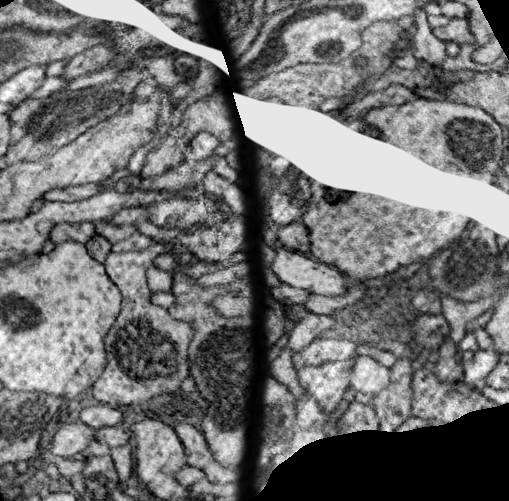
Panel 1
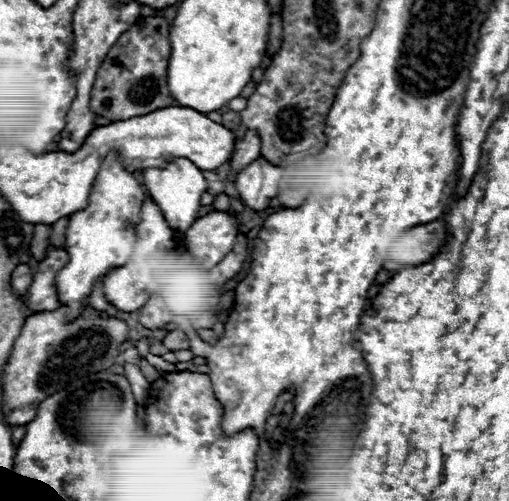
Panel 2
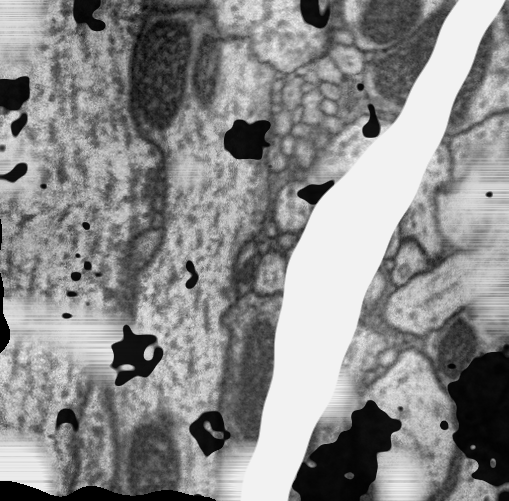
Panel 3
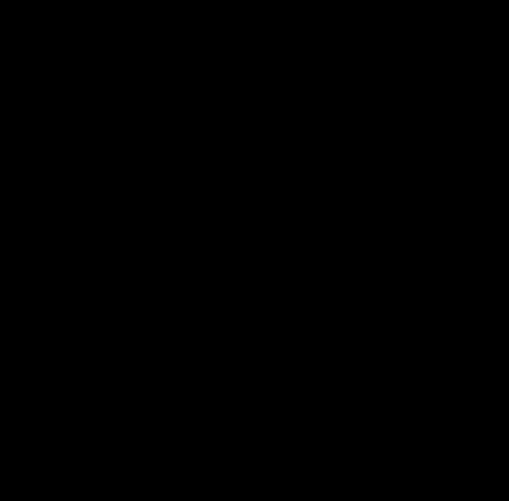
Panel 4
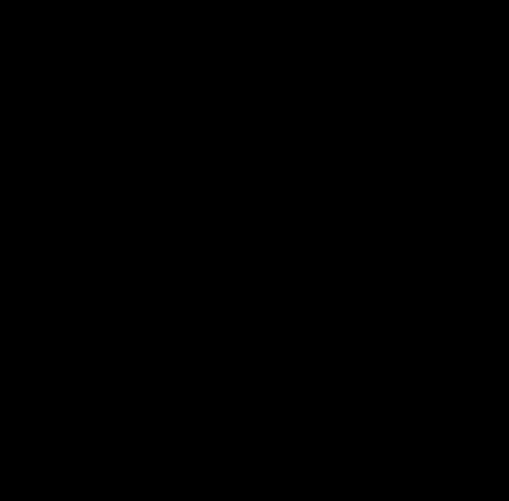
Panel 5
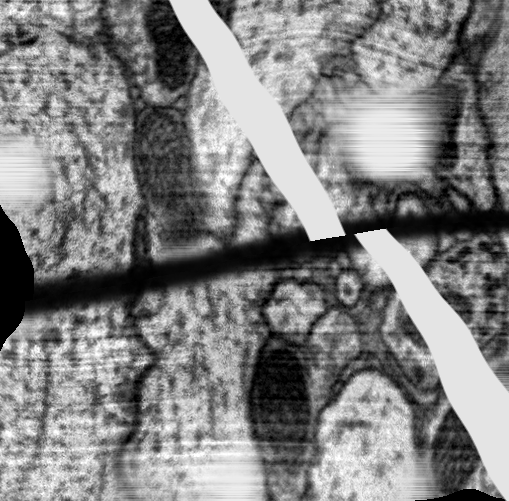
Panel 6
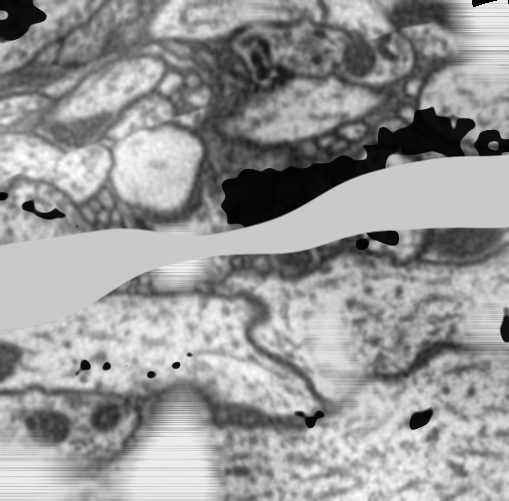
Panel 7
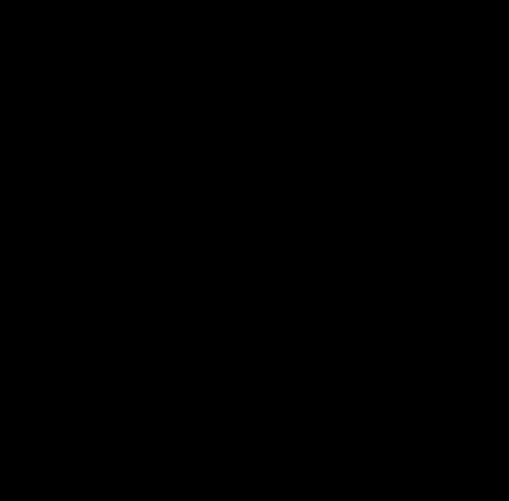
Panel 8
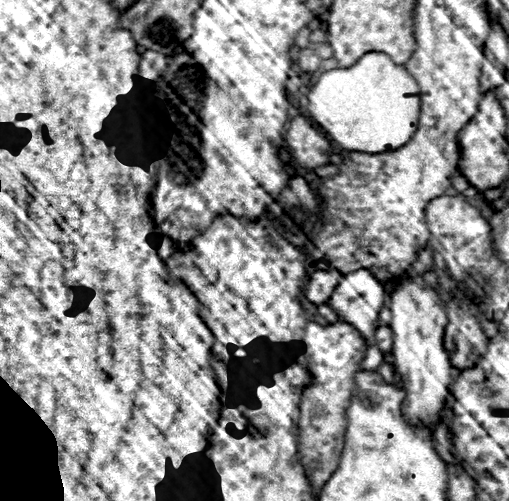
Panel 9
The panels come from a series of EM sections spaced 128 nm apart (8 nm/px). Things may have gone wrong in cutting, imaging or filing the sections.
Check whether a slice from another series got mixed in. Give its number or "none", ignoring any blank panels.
1

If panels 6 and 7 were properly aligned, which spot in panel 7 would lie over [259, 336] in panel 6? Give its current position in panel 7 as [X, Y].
[406, 264]

